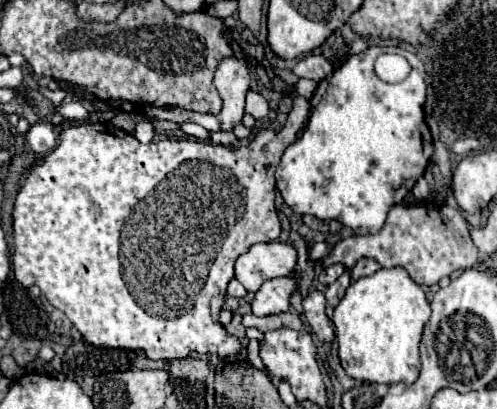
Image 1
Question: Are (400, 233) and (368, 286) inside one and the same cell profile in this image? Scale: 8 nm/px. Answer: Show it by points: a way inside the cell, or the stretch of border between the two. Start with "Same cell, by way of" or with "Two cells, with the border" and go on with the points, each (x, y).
Two cells, with the border (381, 268), (392, 268), (399, 266), (403, 267), (408, 272), (408, 275), (419, 286), (424, 288)

